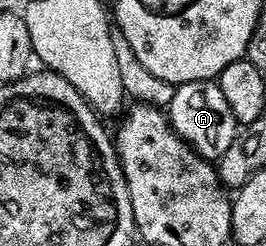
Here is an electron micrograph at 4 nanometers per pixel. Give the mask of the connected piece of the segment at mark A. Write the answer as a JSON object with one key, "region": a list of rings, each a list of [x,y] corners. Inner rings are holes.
{"region":[[[199,80],[175,85],[173,100],[166,107],[172,129],[193,148],[203,160],[219,161],[232,144],[237,143],[238,123],[226,103],[216,80]]]}

